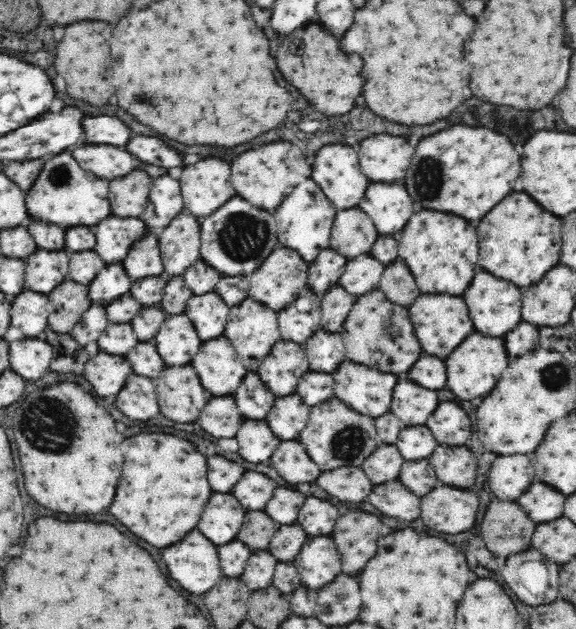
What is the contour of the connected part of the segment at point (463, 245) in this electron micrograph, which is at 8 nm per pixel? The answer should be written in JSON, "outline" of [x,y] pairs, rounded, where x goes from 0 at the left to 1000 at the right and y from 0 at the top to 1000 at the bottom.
{"outline":[[[731,334],[714,343],[707,359],[686,372],[693,382],[693,410],[714,426],[724,455],[738,467],[804,467],[818,452],[832,413],[828,366],[797,343]]]}

